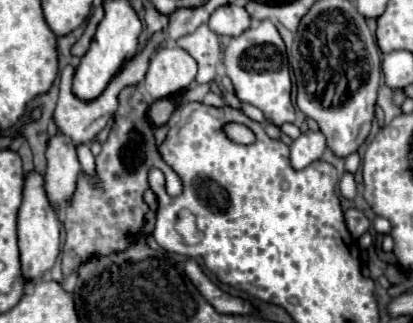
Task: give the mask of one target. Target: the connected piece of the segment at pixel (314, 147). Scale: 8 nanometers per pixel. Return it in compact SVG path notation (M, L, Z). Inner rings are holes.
M308 131L302 133L298 139L290 145L290 165L294 169L304 169L310 163L318 161L326 149L326 139L320 131Z

